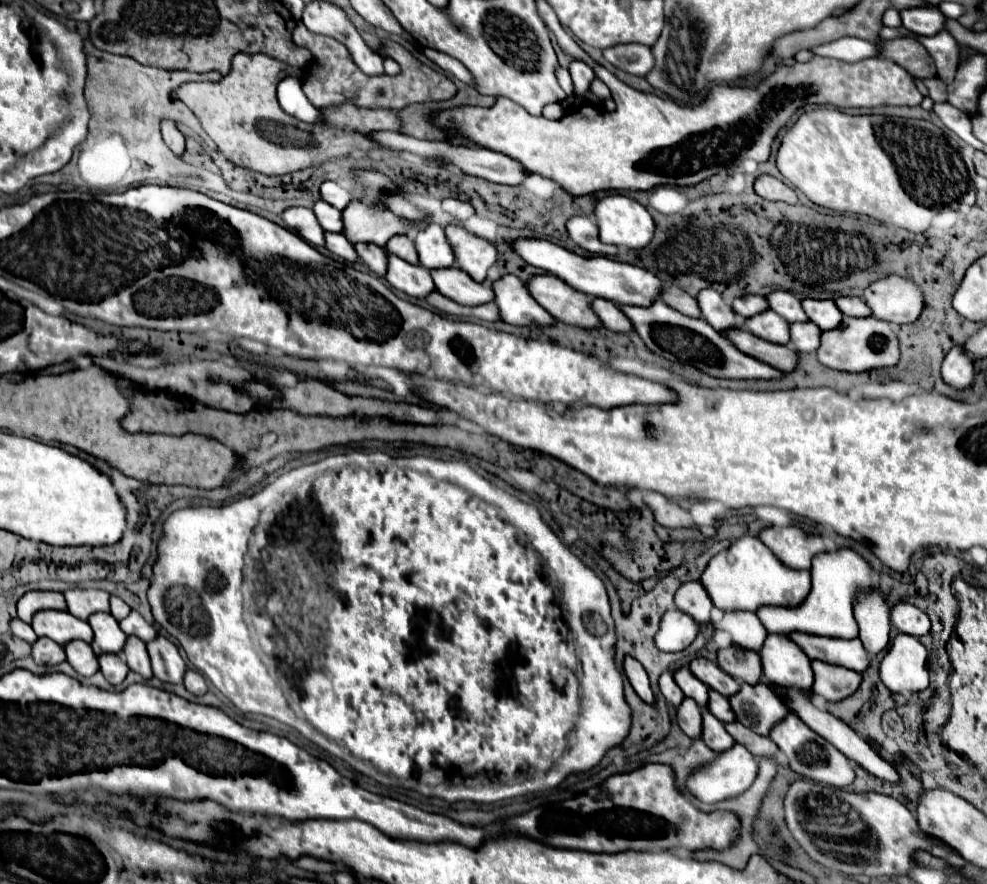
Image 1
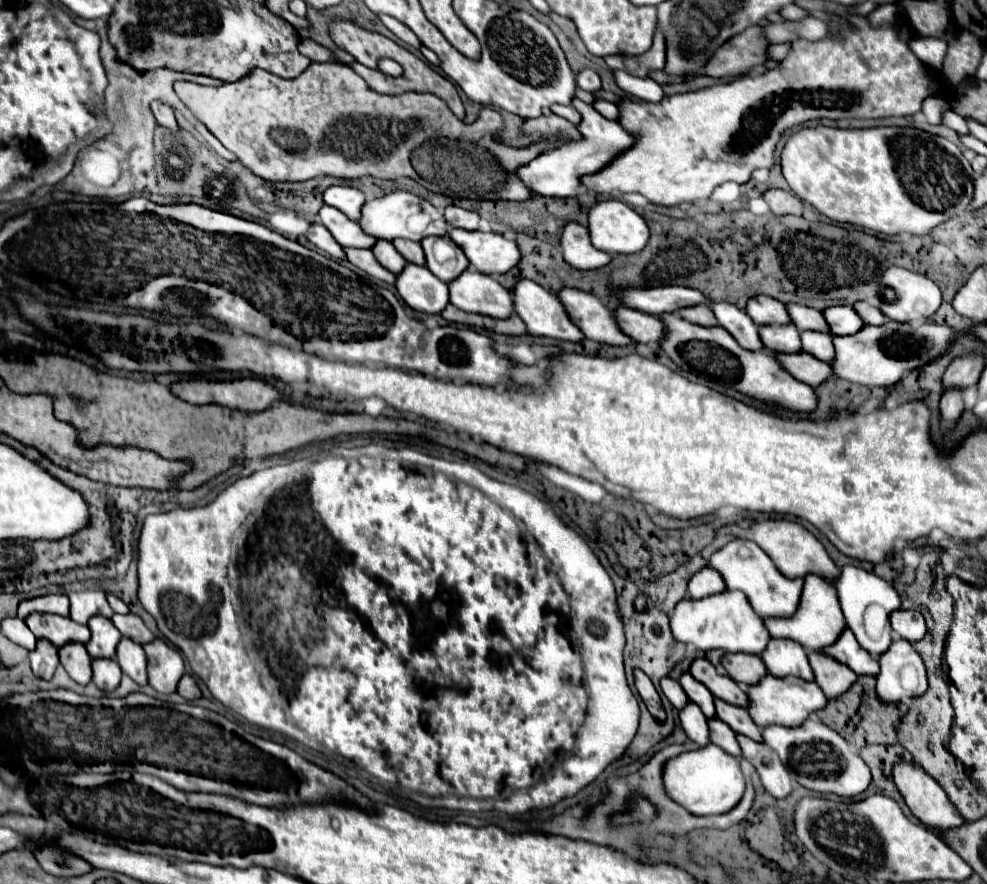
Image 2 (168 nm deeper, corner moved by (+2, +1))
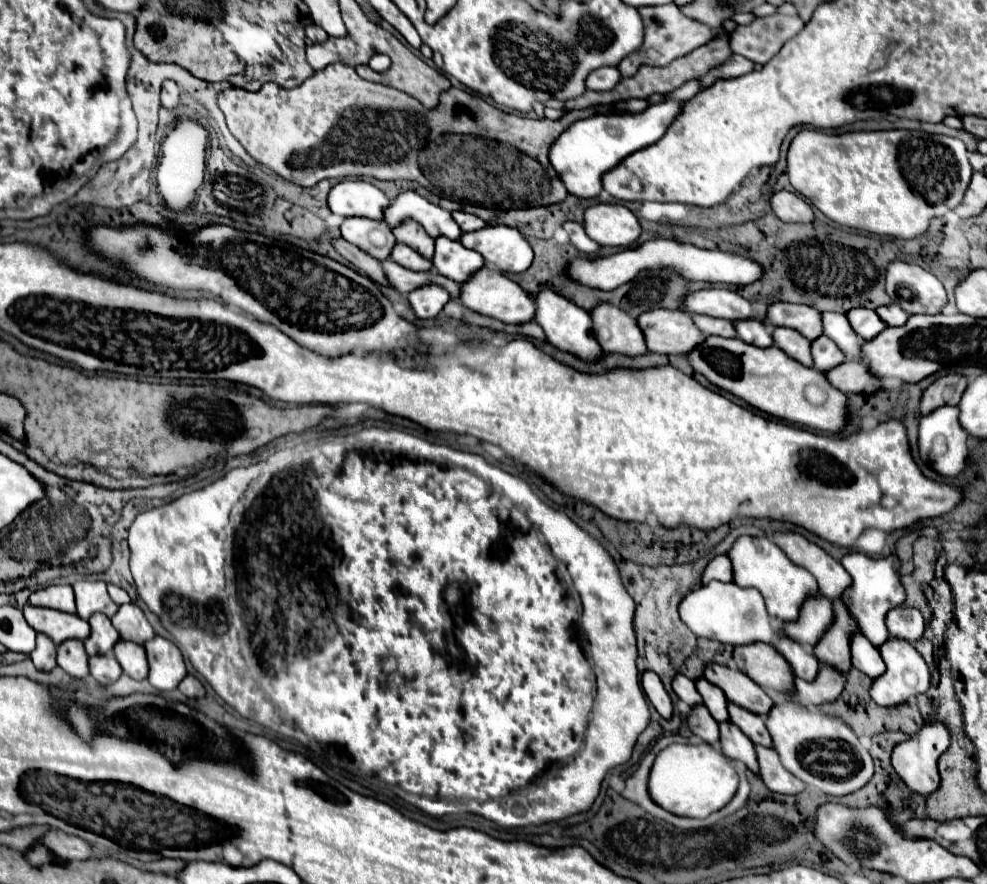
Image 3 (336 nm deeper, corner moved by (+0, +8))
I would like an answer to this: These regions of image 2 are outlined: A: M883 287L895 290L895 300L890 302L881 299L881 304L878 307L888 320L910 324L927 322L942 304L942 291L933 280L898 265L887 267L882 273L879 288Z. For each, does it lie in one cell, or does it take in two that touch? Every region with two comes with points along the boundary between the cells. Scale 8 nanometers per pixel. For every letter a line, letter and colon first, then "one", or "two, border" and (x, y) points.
A: one

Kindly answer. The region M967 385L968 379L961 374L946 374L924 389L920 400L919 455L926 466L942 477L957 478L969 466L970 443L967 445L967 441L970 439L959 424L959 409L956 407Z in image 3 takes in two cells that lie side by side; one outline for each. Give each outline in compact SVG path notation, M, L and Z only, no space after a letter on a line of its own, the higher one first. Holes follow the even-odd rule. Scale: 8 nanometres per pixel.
M946 374L936 379L933 384L923 390L920 400L922 416L944 406L956 406L968 385L968 379L961 374Z
M944 406L922 416L919 422L919 455L926 466L942 477L957 478L969 466L970 443L967 445L967 441L970 442L970 439L959 424L958 417L959 409L956 406Z

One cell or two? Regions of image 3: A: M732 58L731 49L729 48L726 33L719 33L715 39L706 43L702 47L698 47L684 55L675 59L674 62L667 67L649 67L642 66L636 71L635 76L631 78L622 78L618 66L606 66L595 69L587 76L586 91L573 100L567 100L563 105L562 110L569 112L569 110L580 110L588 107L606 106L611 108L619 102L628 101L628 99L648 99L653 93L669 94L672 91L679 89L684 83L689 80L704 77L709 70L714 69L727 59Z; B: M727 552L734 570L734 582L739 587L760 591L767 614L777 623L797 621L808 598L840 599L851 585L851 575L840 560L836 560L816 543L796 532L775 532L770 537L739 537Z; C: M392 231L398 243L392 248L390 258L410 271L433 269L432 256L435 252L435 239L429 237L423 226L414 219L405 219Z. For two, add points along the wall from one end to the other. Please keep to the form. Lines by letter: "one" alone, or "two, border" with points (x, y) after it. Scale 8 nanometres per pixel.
A: two, border (622, 78), (610, 90), (597, 91), (586, 89)
B: two, border (770, 536), (771, 540), (795, 565), (801, 566), (813, 577), (820, 595)
C: two, border (398, 242), (410, 246), (431, 259)

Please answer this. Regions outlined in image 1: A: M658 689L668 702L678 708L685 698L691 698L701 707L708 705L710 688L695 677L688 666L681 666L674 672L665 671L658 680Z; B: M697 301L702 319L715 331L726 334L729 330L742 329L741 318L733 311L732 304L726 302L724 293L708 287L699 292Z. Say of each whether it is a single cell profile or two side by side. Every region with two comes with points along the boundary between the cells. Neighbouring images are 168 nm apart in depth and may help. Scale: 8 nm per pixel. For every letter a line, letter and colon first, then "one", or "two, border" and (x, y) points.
A: two, border (674, 672), (672, 677), (686, 697)
B: one

